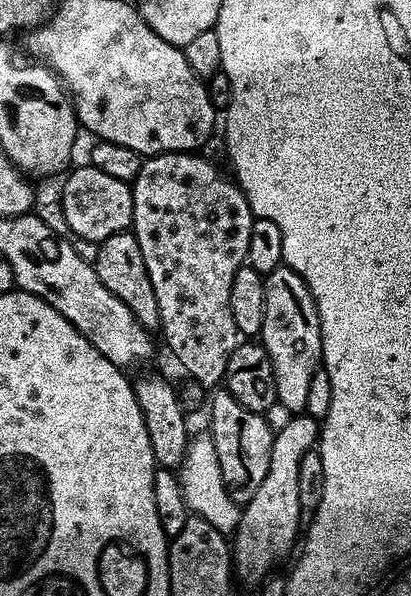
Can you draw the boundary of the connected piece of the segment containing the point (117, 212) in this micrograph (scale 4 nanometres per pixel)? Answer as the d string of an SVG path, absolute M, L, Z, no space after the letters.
M84 166L73 172L66 177L68 180L63 184L61 196L65 219L71 227L71 236L102 242L113 234L128 231L133 218L131 184L125 180L112 178L105 174L105 170L97 170L90 166Z

